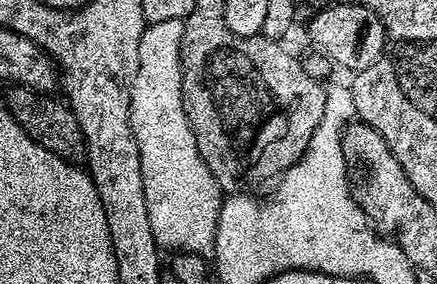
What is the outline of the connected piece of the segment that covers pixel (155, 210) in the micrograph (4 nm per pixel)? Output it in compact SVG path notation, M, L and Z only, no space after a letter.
M158 21L145 26L138 45L138 73L132 82L128 123L138 145L146 217L150 217L150 229L157 246L206 255L214 245L216 226L220 223L222 188L206 161L202 161L180 104L180 38L183 32L183 26L177 21Z

